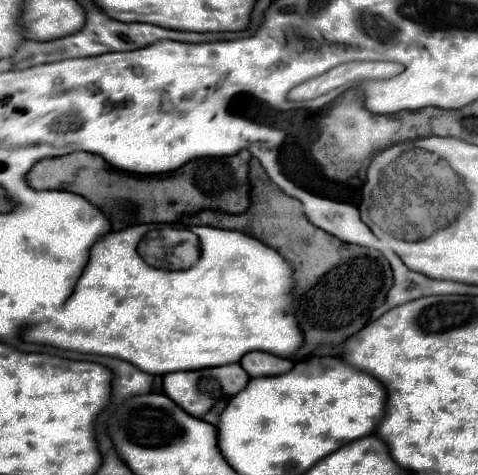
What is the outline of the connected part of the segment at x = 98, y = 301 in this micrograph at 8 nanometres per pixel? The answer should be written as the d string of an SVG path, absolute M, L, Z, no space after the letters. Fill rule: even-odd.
M131 225L131 227L125 227L121 231L111 231L103 241L99 241L99 245L95 245L95 249L91 249L89 263L87 263L85 271L75 283L75 289L73 289L73 295L69 297L69 301L65 301L59 307L59 311L53 315L55 319L27 327L25 333L23 333L23 339L31 341L31 343L51 345L51 347L57 347L57 349L67 349L67 351L117 357L117 359L133 363L135 367L139 367L145 373L151 373L151 375L167 375L167 373L173 373L173 371L195 371L195 369L207 369L207 367L221 367L221 365L229 365L229 363L239 363L241 357L251 353L251 351L275 353L277 357L287 357L289 359L291 355L295 355L301 349L303 333L297 325L293 295L291 295L293 285L295 285L293 269L279 251L271 249L269 245L265 245L259 239L255 239L247 233L241 233L241 231L225 231L225 229L215 229L215 227L197 227L197 237L203 237L203 255L199 257L199 261L193 267L189 267L187 271L163 271L163 269L155 269L155 267L147 265L137 253L137 245L139 245L139 241L145 233L147 233L147 225Z

